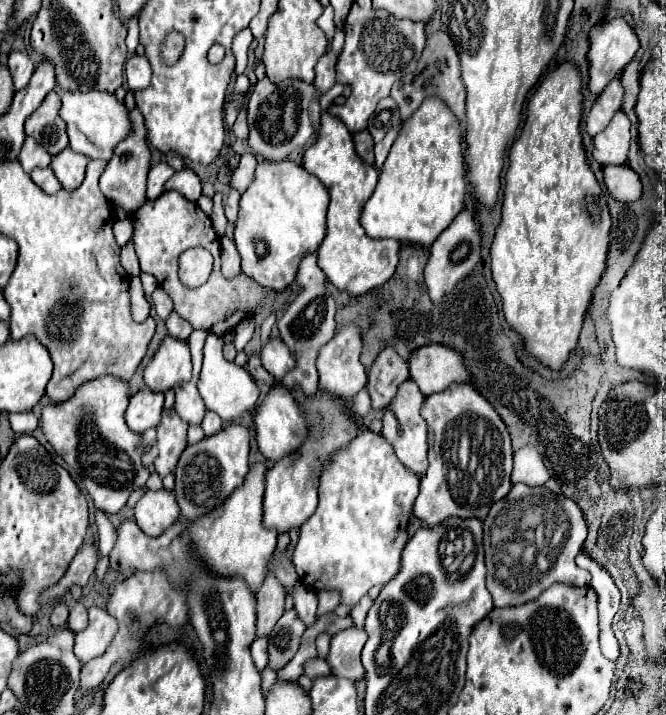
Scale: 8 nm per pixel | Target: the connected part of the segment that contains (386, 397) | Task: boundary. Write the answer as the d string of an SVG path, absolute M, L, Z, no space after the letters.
M383 348L369 370L369 380L365 386L371 396L373 410L387 408L397 392L397 386L407 378L407 362L393 348Z

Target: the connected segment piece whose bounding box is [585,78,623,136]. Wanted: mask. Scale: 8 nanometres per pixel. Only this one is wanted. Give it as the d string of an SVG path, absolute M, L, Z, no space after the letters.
M619 78L611 80L611 84L607 84L607 88L597 96L591 112L587 114L587 120L585 120L585 128L591 136L599 134L607 124L609 120L613 118L613 114L621 108L623 104L623 86L619 82Z

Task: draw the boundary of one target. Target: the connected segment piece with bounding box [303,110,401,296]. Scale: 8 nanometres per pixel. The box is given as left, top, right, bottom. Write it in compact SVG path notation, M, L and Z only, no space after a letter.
M323 110L321 114L319 134L313 146L309 146L303 154L303 166L307 172L315 174L325 184L331 196L331 204L327 212L327 234L317 250L319 266L327 274L329 282L339 290L347 290L353 296L365 294L371 288L385 284L397 268L397 262L399 262L397 254L401 244L391 238L385 238L385 240L369 238L359 222L363 204L367 202L367 198L373 194L377 186L379 172L377 168L367 166L357 156L353 148L351 132L347 132L347 126L337 116L331 116L327 110Z

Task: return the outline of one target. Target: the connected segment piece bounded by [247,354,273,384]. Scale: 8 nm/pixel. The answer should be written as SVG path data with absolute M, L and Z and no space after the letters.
M253 354L253 356L247 360L247 370L249 370L249 374L251 374L257 382L273 384L273 376L269 376L269 372L261 366L261 356L259 356L259 354Z

